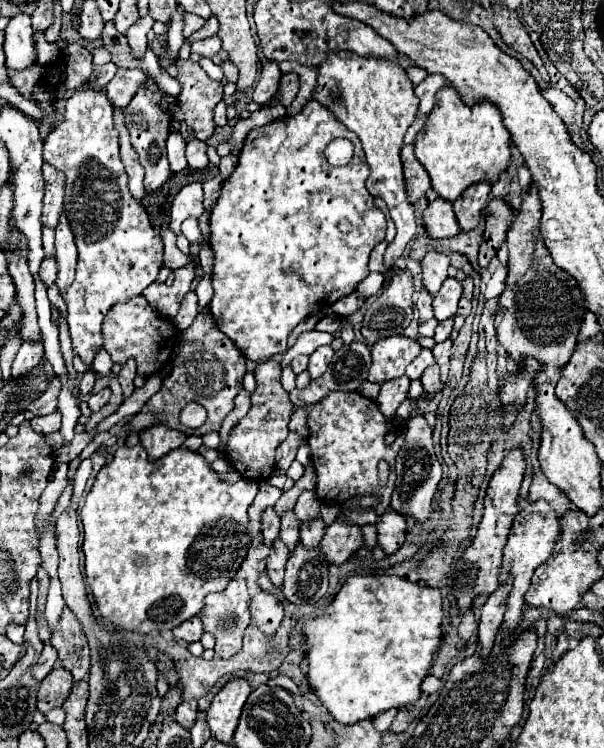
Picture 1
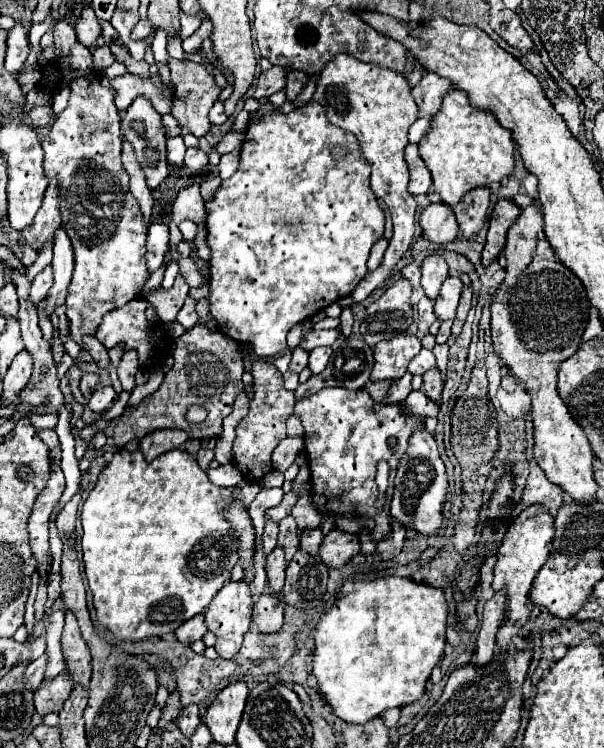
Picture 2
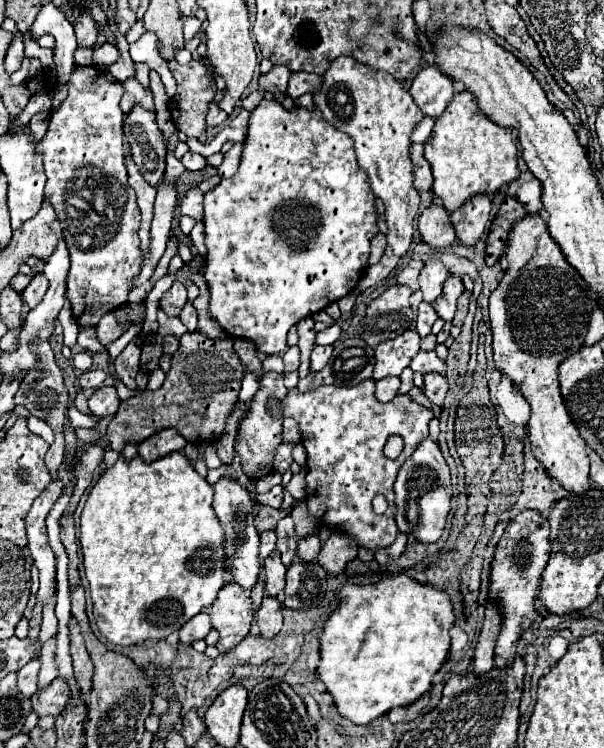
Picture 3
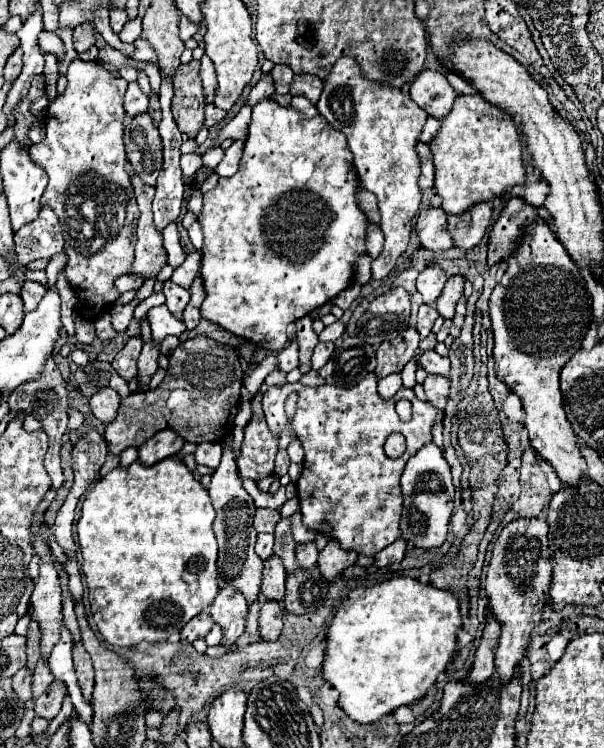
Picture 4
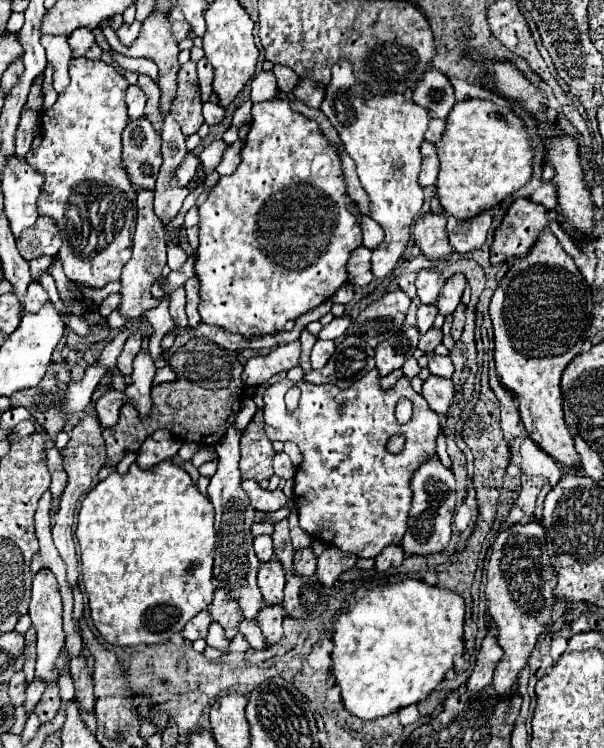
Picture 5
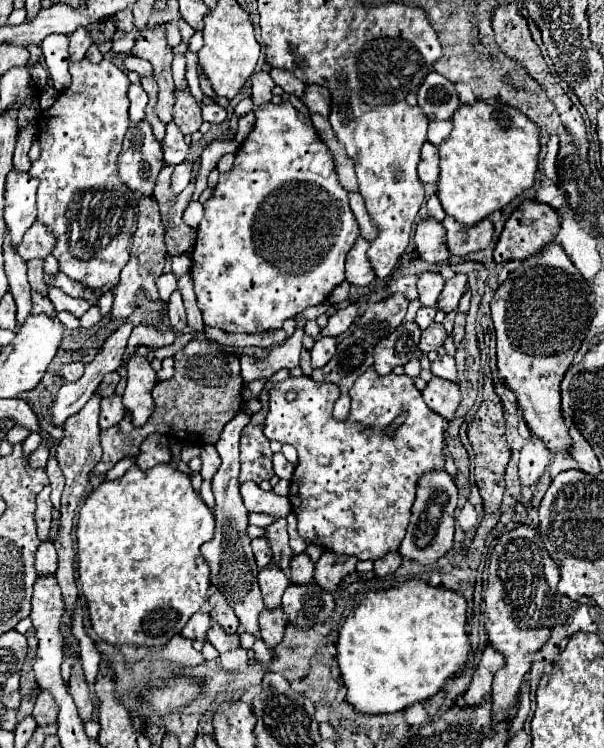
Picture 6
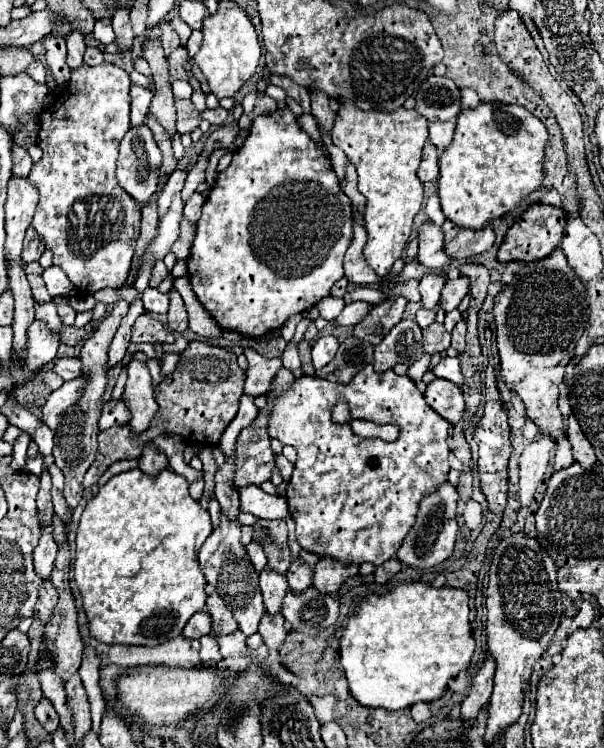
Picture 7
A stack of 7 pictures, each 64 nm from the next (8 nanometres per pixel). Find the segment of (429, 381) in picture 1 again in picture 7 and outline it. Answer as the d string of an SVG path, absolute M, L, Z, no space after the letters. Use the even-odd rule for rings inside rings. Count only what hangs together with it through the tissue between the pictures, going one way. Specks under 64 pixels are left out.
M434 378L428 384L424 398L428 406L432 406L432 410L438 412L442 418L446 418L450 424L456 424L462 420L462 412L464 412L462 390L450 380Z

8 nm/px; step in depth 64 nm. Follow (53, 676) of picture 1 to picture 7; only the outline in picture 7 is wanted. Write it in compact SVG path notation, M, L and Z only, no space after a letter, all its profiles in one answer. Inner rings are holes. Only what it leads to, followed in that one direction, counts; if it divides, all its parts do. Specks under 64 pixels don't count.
M42 696L42 700L34 708L34 716L44 726L46 732L54 732L58 728L58 716L56 716L56 710L48 698Z

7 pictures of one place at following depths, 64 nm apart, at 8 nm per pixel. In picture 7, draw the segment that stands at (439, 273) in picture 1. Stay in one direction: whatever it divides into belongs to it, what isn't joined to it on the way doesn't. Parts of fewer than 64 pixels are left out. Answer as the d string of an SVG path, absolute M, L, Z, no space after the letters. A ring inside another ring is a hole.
M424 274L420 280L420 294L422 294L422 308L438 308L440 290L444 288L446 278L440 274Z

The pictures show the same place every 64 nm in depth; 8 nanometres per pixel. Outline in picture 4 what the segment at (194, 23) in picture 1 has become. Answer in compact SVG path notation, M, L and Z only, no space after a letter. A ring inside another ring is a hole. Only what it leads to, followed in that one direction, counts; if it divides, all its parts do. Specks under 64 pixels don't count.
M182 16L182 18L180 18L180 38L186 42L186 40L190 40L196 32L198 32L198 24L194 24L192 20L188 20L186 16Z

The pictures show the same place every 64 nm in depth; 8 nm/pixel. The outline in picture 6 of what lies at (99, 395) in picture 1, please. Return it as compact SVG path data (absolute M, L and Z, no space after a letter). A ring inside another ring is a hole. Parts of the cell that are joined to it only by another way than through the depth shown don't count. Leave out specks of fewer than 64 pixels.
M112 394L110 398L102 398L100 402L100 428L110 428L116 426L122 418L124 418L124 404L122 404L122 396Z

